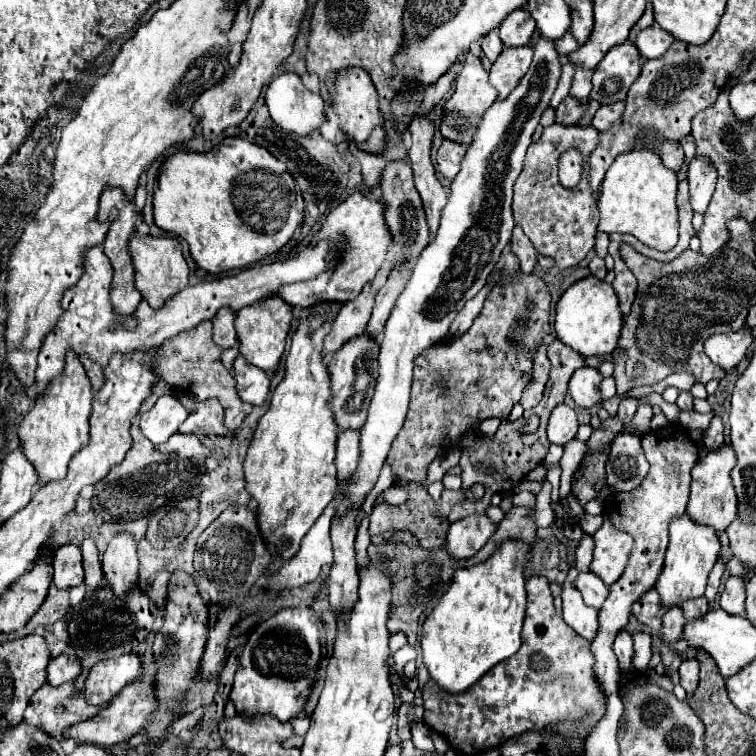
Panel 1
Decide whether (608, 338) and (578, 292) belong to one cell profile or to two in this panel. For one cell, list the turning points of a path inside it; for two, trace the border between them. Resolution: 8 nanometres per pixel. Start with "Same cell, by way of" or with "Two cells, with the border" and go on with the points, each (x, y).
Same cell, by way of (585, 311)

